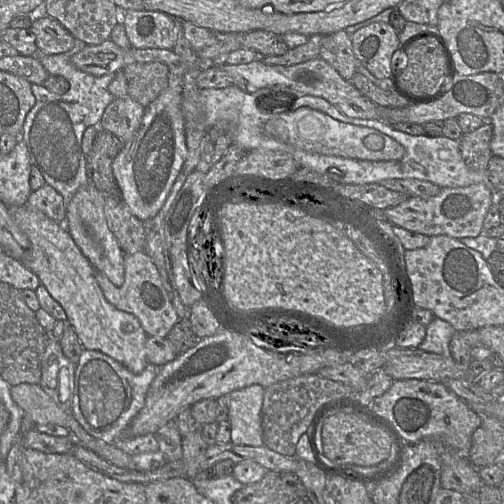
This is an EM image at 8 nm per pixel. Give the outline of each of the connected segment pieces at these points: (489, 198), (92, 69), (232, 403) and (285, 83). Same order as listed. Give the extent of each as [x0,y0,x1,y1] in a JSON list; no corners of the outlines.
[[384,183,496,239],[72,39,182,76],[228,384,265,446],[222,57,381,119]]

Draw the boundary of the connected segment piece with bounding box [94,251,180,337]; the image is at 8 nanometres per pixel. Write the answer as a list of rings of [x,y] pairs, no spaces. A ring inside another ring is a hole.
[[[145,251],[125,254],[124,270],[124,283],[120,287],[114,285],[103,272],[95,270],[95,279],[105,298],[117,309],[136,316],[148,336],[167,337],[180,318],[164,289],[152,258]]]

